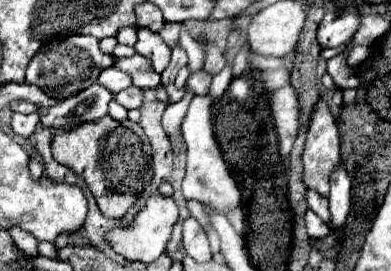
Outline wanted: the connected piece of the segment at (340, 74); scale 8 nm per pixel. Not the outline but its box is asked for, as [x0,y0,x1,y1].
[327,51,360,89]

